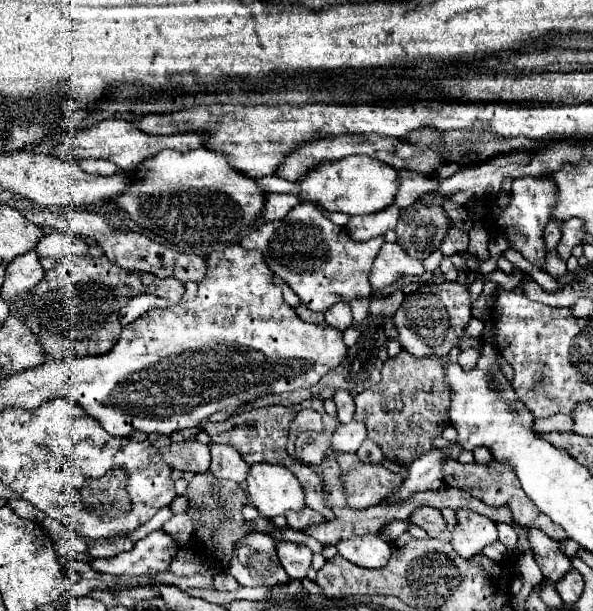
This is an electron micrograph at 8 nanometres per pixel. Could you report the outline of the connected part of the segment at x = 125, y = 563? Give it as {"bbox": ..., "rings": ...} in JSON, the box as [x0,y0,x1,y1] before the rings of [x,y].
{"bbox":[90,529,180,575],"rings":[[[158,529],[136,541],[128,553],[120,553],[108,559],[92,559],[90,565],[96,571],[110,575],[154,575],[166,571],[180,545],[166,531]]]}

